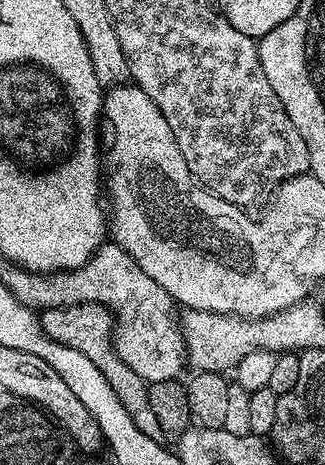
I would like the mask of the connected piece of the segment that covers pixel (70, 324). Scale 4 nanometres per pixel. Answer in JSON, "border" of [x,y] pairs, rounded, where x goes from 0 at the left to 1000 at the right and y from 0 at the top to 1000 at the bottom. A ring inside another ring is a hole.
{"border":[[[206,656],[200,665],[135,665],[126,667],[123,688],[129,710],[157,733],[185,742],[222,746],[222,755],[246,755],[246,763],[262,763],[268,772],[283,772],[295,789],[308,789],[308,806],[332,815],[345,832],[363,832],[357,849],[366,858],[388,862],[418,862],[418,884],[425,867],[443,858],[443,839],[452,834],[446,822],[425,826],[425,837],[412,832],[412,811],[418,798],[382,798],[369,763],[351,751],[351,727],[345,710],[351,703],[351,677],[320,656]]]}

